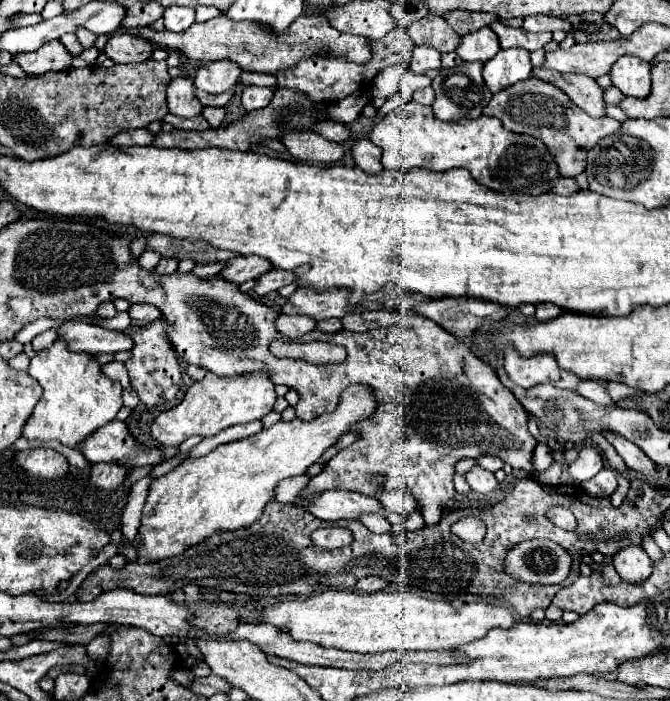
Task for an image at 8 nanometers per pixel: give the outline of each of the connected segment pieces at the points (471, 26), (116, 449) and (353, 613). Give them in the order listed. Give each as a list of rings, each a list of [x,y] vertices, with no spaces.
[[[450,11],[446,17],[446,23],[460,35],[472,33],[482,29],[484,25],[490,25],[492,21],[496,21],[496,15],[490,13],[470,13],[470,11]]]
[[[114,419],[112,423],[100,427],[78,447],[86,461],[94,463],[120,463],[120,465],[158,465],[162,463],[160,449],[144,449],[128,433],[126,423]]]
[[[322,591],[304,601],[282,601],[262,609],[262,623],[270,623],[278,629],[286,629],[296,641],[310,641],[322,647],[336,647],[342,651],[356,653],[378,653],[378,651],[420,651],[420,649],[456,649],[464,643],[484,637],[490,629],[508,629],[516,625],[512,611],[506,607],[494,607],[488,603],[466,603],[462,609],[454,609],[446,601],[430,601],[418,597],[418,593],[356,593],[356,591]]]

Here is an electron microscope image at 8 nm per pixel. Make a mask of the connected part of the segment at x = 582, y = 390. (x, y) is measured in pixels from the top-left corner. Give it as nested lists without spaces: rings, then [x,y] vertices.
[[[582,381],[582,383],[578,385],[576,393],[580,393],[582,397],[586,397],[586,399],[590,399],[590,401],[602,405],[602,407],[614,407],[614,405],[616,405],[616,403],[610,399],[610,395],[606,393],[606,389],[604,389],[600,383],[596,383],[596,381]]]

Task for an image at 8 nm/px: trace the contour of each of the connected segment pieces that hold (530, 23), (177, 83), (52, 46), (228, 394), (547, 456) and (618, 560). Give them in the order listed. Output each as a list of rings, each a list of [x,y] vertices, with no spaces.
[[[530,15],[524,19],[522,25],[526,31],[564,31],[564,33],[572,33],[572,25],[568,19],[564,17],[548,17],[548,15]]]
[[[190,77],[172,79],[168,87],[168,111],[184,119],[202,113],[202,105],[194,97],[194,81]]]
[[[60,41],[46,43],[38,51],[32,53],[16,53],[12,57],[28,75],[42,75],[46,71],[64,71],[72,63],[72,55],[64,49]]]
[[[206,373],[206,377],[198,383],[192,383],[182,399],[180,405],[160,413],[152,425],[152,437],[164,445],[180,445],[192,435],[212,437],[226,427],[250,423],[262,419],[272,411],[276,403],[274,383],[270,381],[268,373],[248,373],[248,375],[232,375],[232,377],[218,377],[214,373]]]
[[[540,443],[536,445],[536,451],[534,451],[534,469],[536,471],[548,471],[550,465],[552,465],[552,451],[548,445]]]
[[[628,547],[614,555],[612,565],[626,583],[640,583],[650,577],[652,561],[642,547]]]

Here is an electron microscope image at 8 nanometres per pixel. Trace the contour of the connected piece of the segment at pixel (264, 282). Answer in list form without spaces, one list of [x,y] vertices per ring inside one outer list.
[[[272,269],[268,275],[262,275],[258,279],[258,285],[254,287],[254,293],[258,295],[266,295],[270,291],[276,291],[284,285],[290,285],[296,281],[296,275],[292,271],[280,271],[280,269]]]

